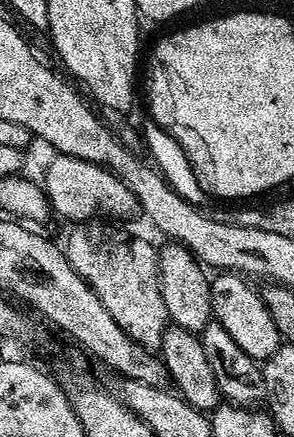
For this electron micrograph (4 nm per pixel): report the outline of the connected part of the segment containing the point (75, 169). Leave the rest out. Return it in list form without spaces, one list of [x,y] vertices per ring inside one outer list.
[[[60,154],[52,157],[49,169],[45,172],[43,187],[49,198],[49,207],[69,222],[93,222],[98,218],[108,218],[113,222],[129,220],[141,212],[135,194],[113,172],[101,165],[89,163],[74,156]]]

